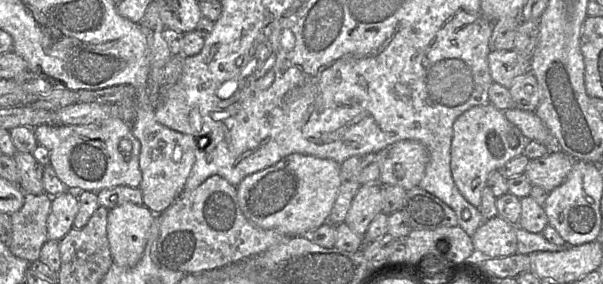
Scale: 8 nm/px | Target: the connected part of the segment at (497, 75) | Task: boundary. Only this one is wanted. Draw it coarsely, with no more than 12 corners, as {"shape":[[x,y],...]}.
{"shape":[[514,50],[488,55],[493,82],[510,88],[530,71],[530,60]]}

